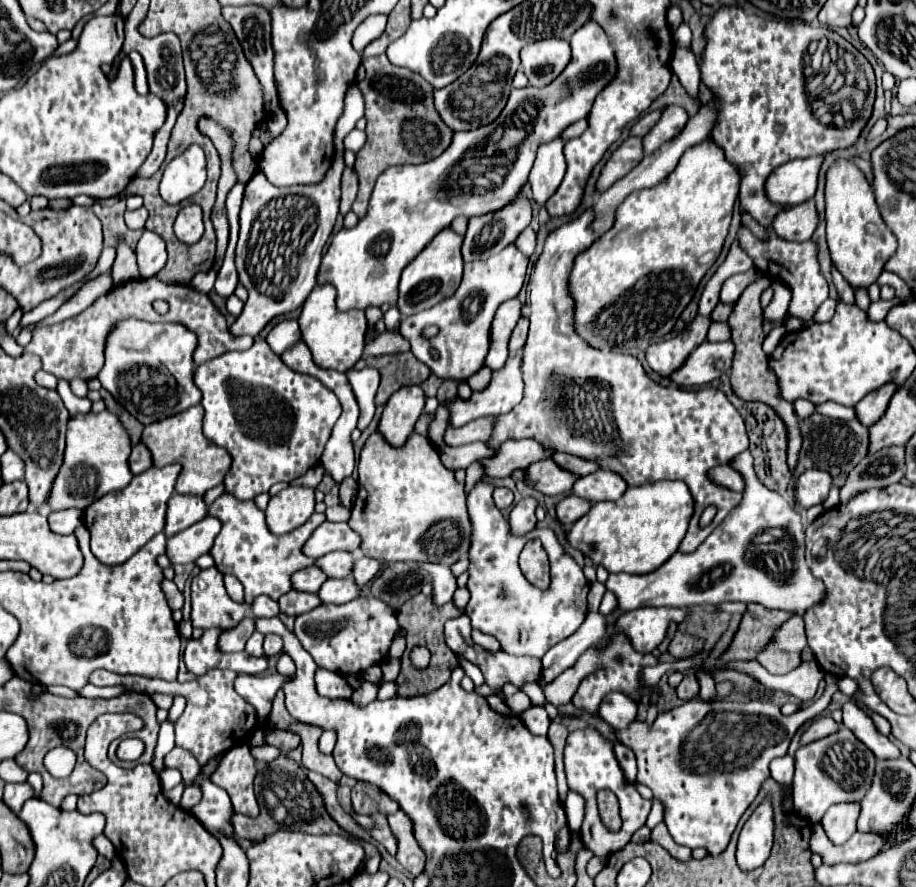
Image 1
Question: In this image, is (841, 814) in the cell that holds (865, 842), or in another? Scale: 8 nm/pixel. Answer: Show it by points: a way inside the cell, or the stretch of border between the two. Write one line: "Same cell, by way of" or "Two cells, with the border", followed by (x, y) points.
Two cells, with the border (820, 823), (824, 826), (826, 835), (834, 845), (843, 845), (857, 830)

